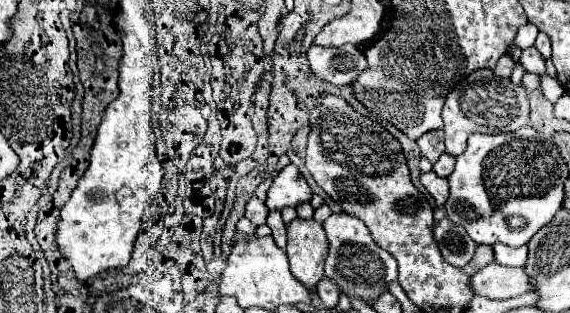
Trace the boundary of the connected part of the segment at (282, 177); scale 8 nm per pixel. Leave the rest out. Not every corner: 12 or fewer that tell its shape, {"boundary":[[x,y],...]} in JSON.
{"boundary":[[294,164],[282,168],[266,196],[268,210],[310,202]]}

